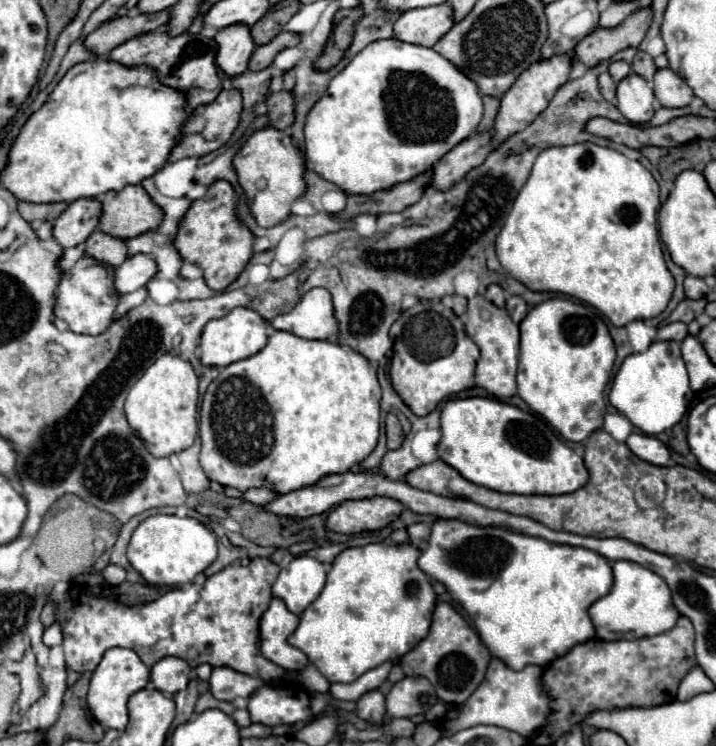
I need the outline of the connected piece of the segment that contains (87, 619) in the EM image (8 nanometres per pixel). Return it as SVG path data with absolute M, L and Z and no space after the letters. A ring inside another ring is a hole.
M252 559L248 567L228 565L220 573L208 577L203 587L188 583L186 587L170 589L152 603L132 607L118 603L116 597L80 593L78 601L68 597L68 593L52 593L50 601L58 603L56 619L64 629L62 649L66 665L76 673L94 671L104 651L124 647L136 651L148 667L172 655L188 661L190 667L200 663L210 663L212 667L226 665L240 673L248 673L250 677L258 677L268 685L280 681L286 671L258 651L260 617L272 599L270 589L280 567L270 559Z

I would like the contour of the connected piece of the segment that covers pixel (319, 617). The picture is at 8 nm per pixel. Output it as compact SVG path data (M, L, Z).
M372 543L342 551L328 571L328 579L320 597L300 615L300 625L288 637L288 643L298 647L330 683L352 683L384 661L398 663L404 653L408 653L418 641L428 635L432 611L436 607L436 595L428 577L410 577L410 571L416 569L418 557L420 551L410 543Z

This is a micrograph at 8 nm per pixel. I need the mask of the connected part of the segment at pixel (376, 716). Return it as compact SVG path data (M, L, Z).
M374 689L374 691L368 691L364 693L360 699L358 699L358 709L356 709L356 715L360 719L366 719L366 721L372 721L372 723L384 723L386 721L386 705L384 705L384 695Z

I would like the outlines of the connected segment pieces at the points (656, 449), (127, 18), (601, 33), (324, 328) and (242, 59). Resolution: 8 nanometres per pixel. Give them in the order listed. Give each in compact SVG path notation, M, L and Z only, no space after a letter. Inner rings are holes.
M632 433L626 439L626 445L642 461L648 461L652 465L662 465L662 467L670 465L668 447L662 441L658 441L656 437L650 437L650 435L644 435L644 433Z
M170 9L168 11L158 11L158 13L140 13L140 15L124 15L124 17L114 17L112 21L100 25L96 31L92 31L84 43L90 51L94 51L100 57L108 57L112 49L118 45L126 43L128 39L160 29L168 23Z
M640 7L638 11L630 13L616 29L596 27L574 47L572 59L594 67L626 47L638 47L652 23L652 15L652 7Z
M314 287L304 293L290 313L274 317L270 325L302 339L334 339L340 333L330 291L324 287Z
M228 25L228 29L222 29L214 39L220 45L218 55L216 55L218 67L230 77L244 73L248 69L250 55L256 49L250 27L248 25Z

